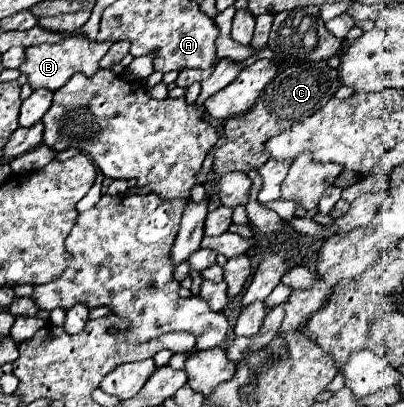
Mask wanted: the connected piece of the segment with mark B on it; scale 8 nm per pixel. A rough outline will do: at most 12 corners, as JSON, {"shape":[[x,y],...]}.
{"shape":[[70,36],[26,48],[32,90],[56,92],[76,72],[92,78],[110,42]]}

